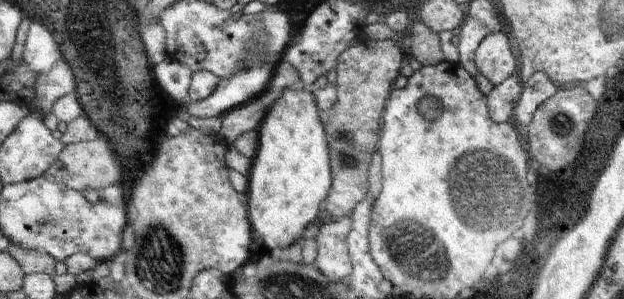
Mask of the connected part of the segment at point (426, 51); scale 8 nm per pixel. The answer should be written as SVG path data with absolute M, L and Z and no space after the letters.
M412 21L406 30L410 36L410 53L422 66L433 66L447 59L439 47L437 34L420 21Z

